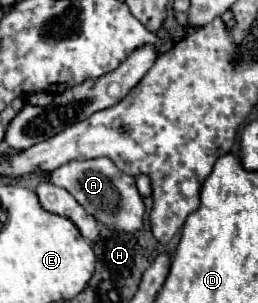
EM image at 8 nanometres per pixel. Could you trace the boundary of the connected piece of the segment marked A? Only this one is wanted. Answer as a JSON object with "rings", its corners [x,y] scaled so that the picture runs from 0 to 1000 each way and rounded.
{"rings":[[[415,518],[337,525],[337,531],[267,531],[229,558],[213,558],[190,597],[221,617],[260,624],[329,683],[337,703],[353,703],[399,743],[422,743],[422,756],[523,769],[554,743],[562,683],[523,617],[523,591],[508,578],[469,571],[453,545]]]}

